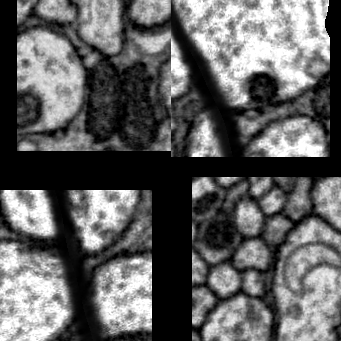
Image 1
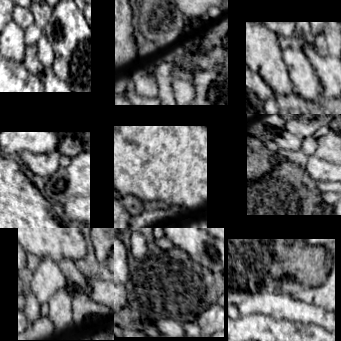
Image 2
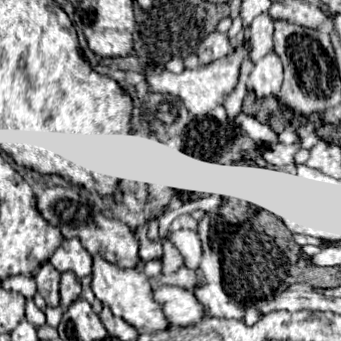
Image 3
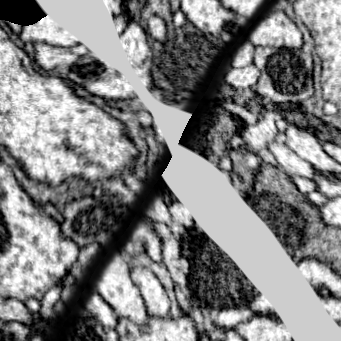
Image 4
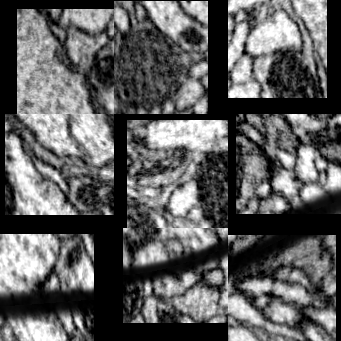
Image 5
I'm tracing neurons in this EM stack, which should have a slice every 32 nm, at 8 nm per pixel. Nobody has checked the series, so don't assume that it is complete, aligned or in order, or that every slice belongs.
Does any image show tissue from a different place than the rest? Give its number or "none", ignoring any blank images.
1

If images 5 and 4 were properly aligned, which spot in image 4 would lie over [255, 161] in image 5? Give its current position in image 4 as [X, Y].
[225, 121]

